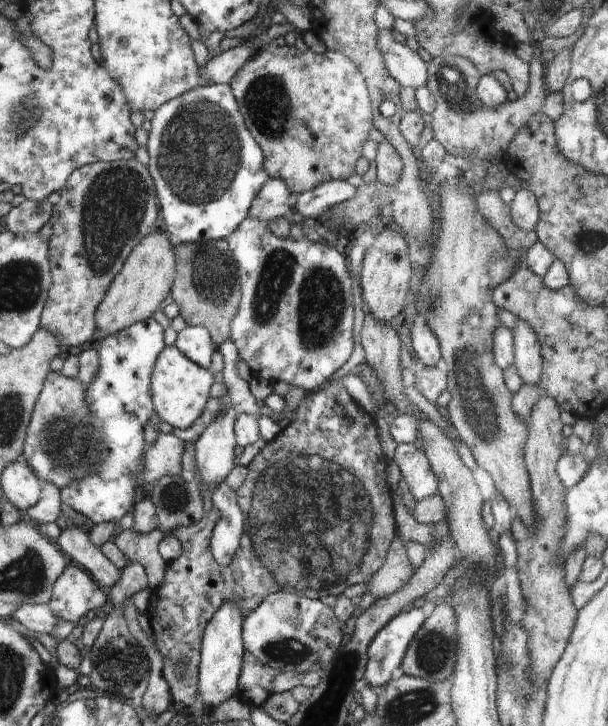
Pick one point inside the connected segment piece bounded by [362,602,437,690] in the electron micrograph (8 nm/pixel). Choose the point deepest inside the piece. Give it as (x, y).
(386, 651)

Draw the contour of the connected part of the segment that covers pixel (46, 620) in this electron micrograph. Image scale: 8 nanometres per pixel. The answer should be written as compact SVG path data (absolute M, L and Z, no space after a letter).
M25 602L11 616L26 628L34 630L34 632L50 635L55 634L57 622L60 622L57 616L54 616L48 603L32 604Z

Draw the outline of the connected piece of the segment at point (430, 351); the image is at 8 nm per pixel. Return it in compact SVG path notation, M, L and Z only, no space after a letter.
M418 314L411 330L412 346L418 361L426 365L437 365L441 350L434 332L429 329L423 315Z

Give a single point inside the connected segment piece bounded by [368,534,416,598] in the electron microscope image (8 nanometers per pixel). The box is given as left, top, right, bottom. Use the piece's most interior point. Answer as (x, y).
(396, 571)

